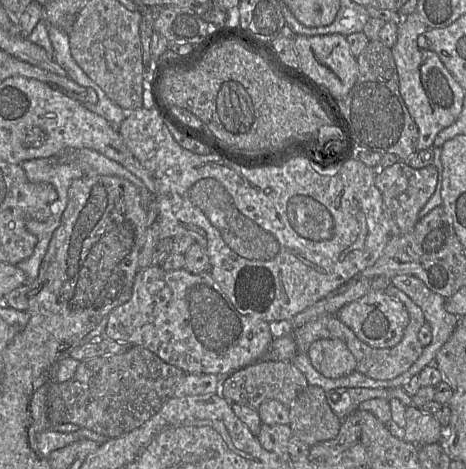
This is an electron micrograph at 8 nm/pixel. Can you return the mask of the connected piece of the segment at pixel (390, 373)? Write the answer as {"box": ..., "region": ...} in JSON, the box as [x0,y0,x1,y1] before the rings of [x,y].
{"box":[327,283,425,380],"region":[[[392,283],[384,290],[390,297],[398,299],[409,314],[409,323],[406,326],[401,341],[390,348],[375,348],[361,341],[354,332],[345,325],[336,315],[329,319],[327,329],[328,338],[339,338],[345,342],[348,349],[356,359],[355,371],[375,380],[391,380],[407,371],[414,362],[421,356],[424,346],[418,339],[418,332],[425,324],[425,318],[421,308],[402,290],[398,289]]]}

